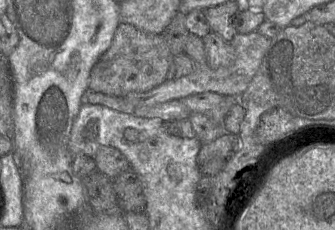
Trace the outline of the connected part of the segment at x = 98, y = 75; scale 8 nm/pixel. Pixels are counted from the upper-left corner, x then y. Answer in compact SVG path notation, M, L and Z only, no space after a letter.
M120 23L110 47L91 70L88 89L116 97L150 91L167 80L172 57L162 34L146 33L131 24Z

